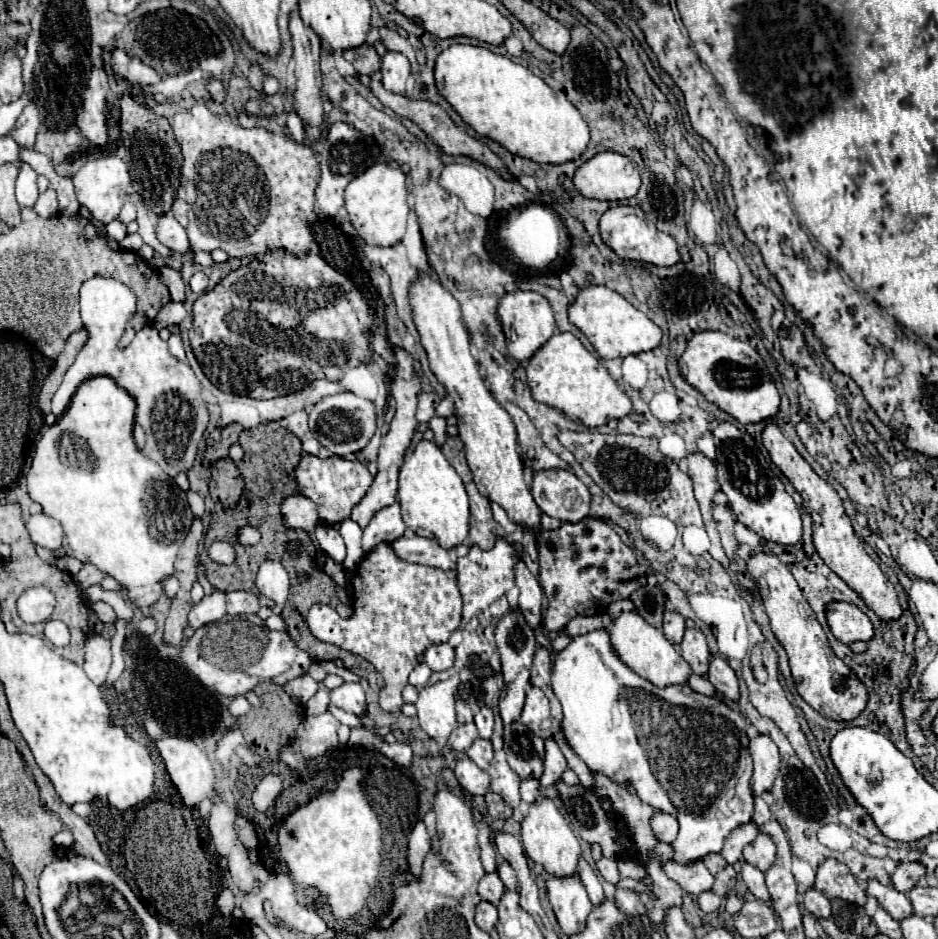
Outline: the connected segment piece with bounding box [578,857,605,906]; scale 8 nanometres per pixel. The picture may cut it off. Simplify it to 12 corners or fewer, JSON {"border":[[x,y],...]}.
{"border":[[582,857],[578,875],[593,906],[605,898],[594,870]]}

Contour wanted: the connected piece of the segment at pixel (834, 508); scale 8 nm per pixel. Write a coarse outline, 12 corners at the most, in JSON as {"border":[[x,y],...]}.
{"border":[[773,424],[763,446],[807,500],[823,562],[881,620],[903,610],[833,486]]}

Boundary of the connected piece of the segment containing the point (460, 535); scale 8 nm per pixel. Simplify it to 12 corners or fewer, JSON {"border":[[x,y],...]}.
{"border":[[433,440],[399,470],[405,524],[443,548],[469,534],[465,486]]}

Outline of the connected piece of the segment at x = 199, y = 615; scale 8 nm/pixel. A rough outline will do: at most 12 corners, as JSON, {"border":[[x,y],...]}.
{"border":[[227,592],[205,594],[189,612],[189,626],[221,620]]}

